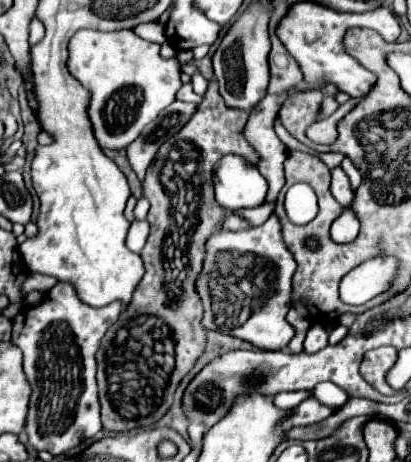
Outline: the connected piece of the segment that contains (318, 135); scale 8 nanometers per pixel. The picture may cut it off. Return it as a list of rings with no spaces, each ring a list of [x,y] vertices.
[[[352,98],[350,102],[342,104],[330,118],[312,124],[308,128],[308,132],[306,132],[308,138],[314,140],[314,142],[334,142],[336,140],[336,124],[338,124],[338,120],[342,120],[356,104],[358,104],[358,98]]]

